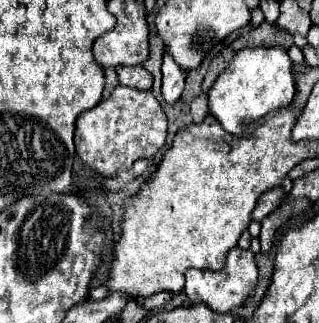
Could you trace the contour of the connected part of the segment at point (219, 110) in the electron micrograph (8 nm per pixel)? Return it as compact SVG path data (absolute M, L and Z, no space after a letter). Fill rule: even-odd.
M245 48L235 54L227 70L215 80L209 90L209 112L231 134L243 134L249 122L257 122L265 114L285 108L295 98L293 62L285 48Z

